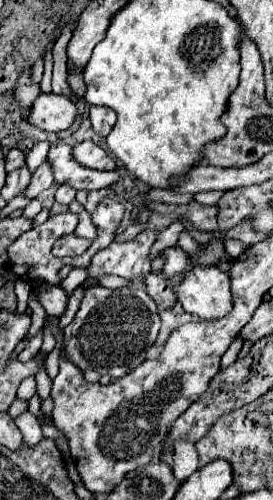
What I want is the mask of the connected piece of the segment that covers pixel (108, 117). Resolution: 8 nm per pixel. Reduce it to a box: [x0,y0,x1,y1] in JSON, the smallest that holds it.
[89,107,115,137]

